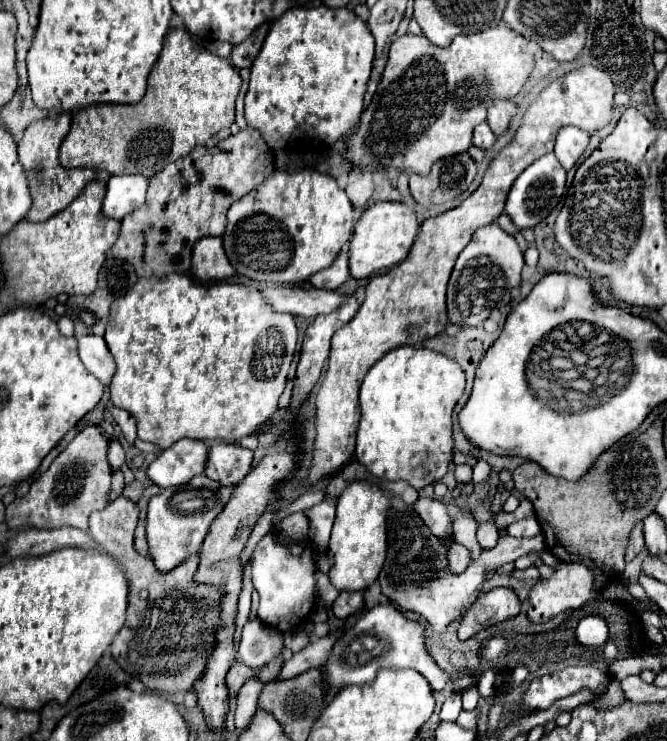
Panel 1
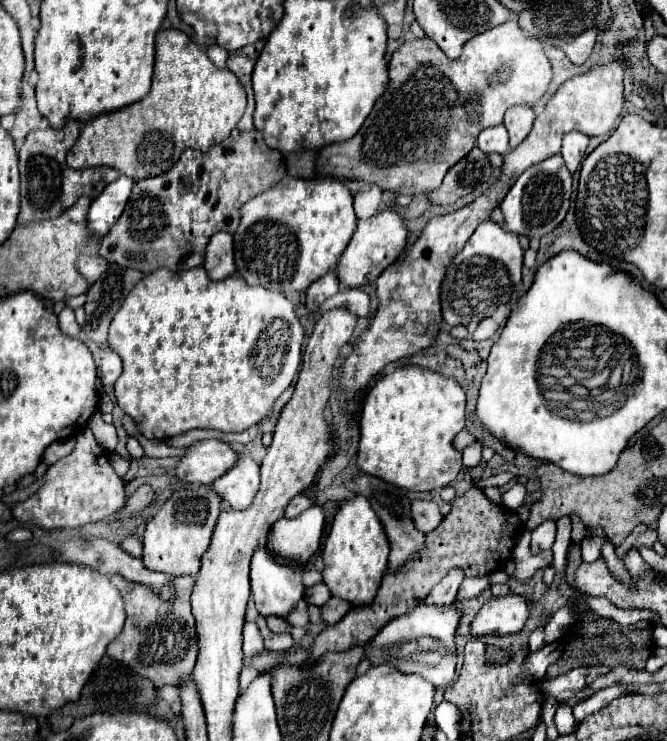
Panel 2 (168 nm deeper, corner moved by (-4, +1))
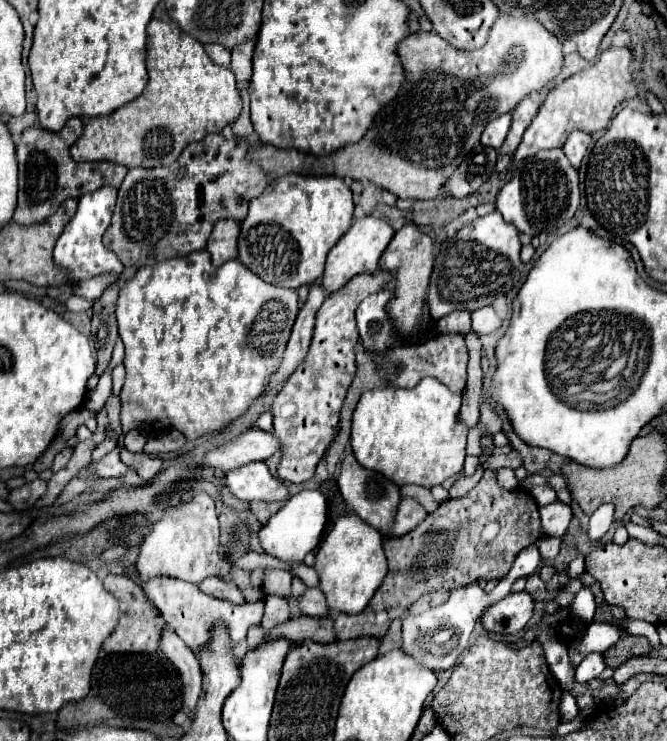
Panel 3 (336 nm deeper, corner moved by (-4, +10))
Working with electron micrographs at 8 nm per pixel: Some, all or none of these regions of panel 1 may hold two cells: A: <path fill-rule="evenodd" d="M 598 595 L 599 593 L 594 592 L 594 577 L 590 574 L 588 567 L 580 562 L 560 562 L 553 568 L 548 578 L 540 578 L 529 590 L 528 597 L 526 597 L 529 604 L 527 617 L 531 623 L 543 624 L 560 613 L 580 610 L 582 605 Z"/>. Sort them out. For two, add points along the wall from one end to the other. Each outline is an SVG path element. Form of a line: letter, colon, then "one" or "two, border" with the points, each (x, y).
A: one

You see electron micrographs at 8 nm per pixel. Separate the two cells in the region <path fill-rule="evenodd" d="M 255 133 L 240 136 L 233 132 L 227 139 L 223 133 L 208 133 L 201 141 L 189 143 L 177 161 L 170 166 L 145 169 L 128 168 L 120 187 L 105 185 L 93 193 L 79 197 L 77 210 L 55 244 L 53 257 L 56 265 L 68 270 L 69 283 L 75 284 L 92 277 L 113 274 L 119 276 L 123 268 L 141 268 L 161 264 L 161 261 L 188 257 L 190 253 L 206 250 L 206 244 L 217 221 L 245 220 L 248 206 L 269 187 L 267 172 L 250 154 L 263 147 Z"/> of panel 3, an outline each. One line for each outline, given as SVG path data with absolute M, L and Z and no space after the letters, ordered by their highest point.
M221 132L208 133L201 141L189 143L177 161L170 166L152 169L128 168L125 179L118 187L112 221L102 237L103 245L117 255L124 268L152 266L161 264L161 261L188 257L190 253L206 250L206 244L217 221L244 221L251 200L269 187L271 180L267 172L250 157L251 152L260 149L263 144L255 133L240 136L233 132L228 139Z
M105 185L93 193L84 193L79 197L75 215L67 223L53 250L56 265L68 270L69 283L75 284L107 274L119 276L122 273L124 265L113 251L106 249L102 240L106 229L111 224L117 197L118 188L111 185Z

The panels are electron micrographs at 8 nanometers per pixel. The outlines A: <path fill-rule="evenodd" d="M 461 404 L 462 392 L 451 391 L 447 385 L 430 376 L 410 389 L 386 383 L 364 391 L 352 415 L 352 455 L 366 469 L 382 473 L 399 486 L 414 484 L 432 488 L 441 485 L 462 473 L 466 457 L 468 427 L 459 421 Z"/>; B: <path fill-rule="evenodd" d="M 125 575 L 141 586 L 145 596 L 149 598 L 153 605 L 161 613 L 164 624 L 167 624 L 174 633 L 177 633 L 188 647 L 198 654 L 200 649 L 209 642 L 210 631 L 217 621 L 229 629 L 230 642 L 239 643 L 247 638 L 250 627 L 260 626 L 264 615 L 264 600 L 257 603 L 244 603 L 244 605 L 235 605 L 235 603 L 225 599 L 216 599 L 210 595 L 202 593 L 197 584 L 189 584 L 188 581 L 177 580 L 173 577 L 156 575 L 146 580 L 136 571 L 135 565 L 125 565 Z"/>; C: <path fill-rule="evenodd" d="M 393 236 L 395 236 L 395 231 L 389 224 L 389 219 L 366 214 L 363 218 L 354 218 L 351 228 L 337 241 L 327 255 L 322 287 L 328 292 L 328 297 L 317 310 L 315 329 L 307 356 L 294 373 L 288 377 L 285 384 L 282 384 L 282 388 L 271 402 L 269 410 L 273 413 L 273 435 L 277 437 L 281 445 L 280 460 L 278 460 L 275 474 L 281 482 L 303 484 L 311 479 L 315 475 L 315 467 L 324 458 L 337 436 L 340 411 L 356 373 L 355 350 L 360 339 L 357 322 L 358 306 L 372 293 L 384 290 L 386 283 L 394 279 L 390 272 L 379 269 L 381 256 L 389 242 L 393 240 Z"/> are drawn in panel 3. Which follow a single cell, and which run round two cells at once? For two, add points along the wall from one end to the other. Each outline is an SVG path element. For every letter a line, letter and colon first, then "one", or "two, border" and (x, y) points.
A: one
B: one
C: two, border (379, 270), (373, 273), (364, 272), (357, 274), (341, 288), (328, 294)

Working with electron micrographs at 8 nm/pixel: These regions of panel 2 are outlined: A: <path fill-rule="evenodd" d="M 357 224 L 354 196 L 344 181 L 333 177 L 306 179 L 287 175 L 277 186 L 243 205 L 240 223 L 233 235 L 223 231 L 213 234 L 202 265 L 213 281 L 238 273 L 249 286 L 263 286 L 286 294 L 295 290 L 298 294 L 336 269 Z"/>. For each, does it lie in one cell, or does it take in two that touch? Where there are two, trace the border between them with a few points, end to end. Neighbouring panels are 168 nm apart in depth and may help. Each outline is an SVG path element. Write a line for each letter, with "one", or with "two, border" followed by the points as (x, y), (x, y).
A: two, border (233, 235), (233, 260), (237, 272)

